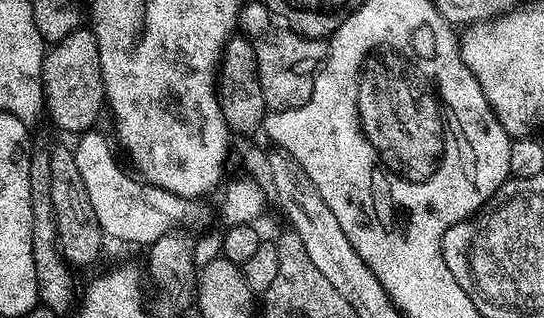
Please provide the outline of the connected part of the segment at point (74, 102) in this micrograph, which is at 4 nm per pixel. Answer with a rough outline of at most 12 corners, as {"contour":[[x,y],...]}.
{"contour":[[78,27],[43,54],[46,116],[82,135],[105,109],[97,39]]}

